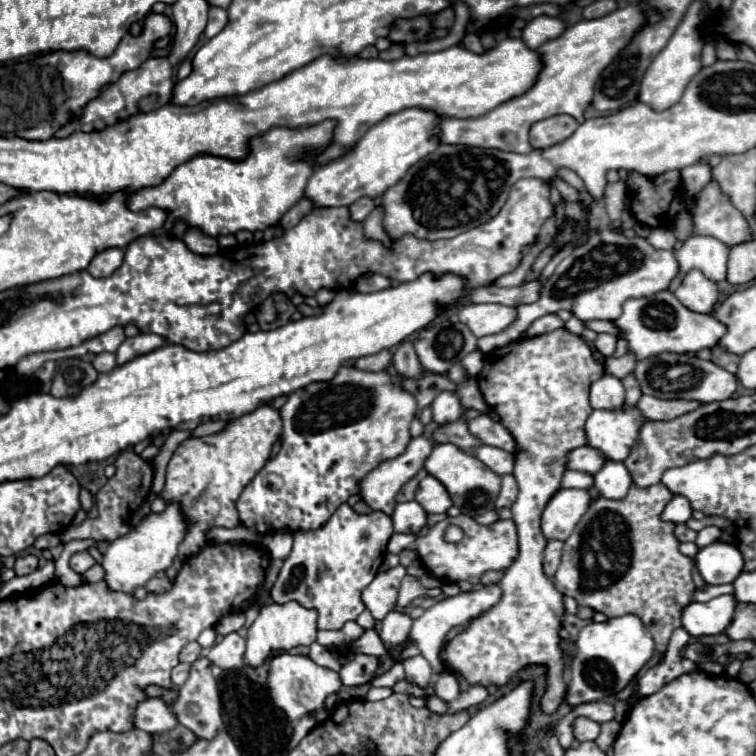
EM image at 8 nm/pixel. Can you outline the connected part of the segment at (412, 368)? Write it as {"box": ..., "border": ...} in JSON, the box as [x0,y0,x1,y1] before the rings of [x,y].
{"box":[393,341,425,379],"border":[[[405,341],[405,343],[399,345],[397,353],[393,355],[393,365],[395,365],[399,377],[417,379],[417,377],[425,375],[425,369],[423,369],[423,365],[417,359],[413,343],[409,343],[409,341]]]}

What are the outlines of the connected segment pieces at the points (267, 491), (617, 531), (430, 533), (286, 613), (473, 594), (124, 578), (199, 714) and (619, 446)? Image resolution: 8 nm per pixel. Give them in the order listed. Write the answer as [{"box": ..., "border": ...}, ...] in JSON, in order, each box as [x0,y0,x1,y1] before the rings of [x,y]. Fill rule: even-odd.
[{"box":[237,365,417,535],"border":[[[343,365],[331,381],[313,383],[291,393],[281,407],[285,431],[281,435],[281,451],[267,461],[237,499],[241,523],[259,535],[269,531],[295,533],[301,529],[319,529],[341,503],[359,493],[359,483],[369,471],[381,465],[381,461],[393,459],[405,451],[411,439],[409,425],[415,411],[417,403],[413,395],[403,391],[399,385],[391,385],[387,371],[369,373],[353,365]]]},{"box":[553,483,695,655],"border":[[[661,483],[645,487],[645,489],[631,485],[629,493],[619,501],[605,499],[599,495],[597,501],[593,501],[589,505],[587,513],[577,523],[573,535],[565,541],[561,565],[559,565],[557,573],[553,575],[553,583],[555,583],[557,591],[567,597],[573,597],[579,603],[579,607],[591,607],[593,611],[599,611],[607,617],[619,617],[619,615],[627,615],[627,613],[637,615],[643,621],[643,625],[649,629],[649,633],[653,635],[655,649],[661,655],[665,655],[665,651],[667,651],[673,629],[681,627],[681,613],[683,613],[685,605],[691,603],[691,595],[695,591],[695,583],[691,577],[693,561],[679,551],[679,541],[673,533],[675,523],[661,521],[661,513],[671,499],[673,499],[673,493],[669,493],[669,489]],[[585,549],[593,551],[593,555],[597,559],[597,571],[605,579],[609,579],[605,585],[601,585],[601,581],[597,581],[599,575],[595,571],[583,569],[583,551]]]},{"box":[387,515,519,585],"border":[[[459,515],[459,517],[447,517],[441,523],[433,525],[427,529],[423,535],[405,535],[405,533],[395,533],[387,545],[389,553],[399,553],[403,549],[415,549],[419,553],[421,563],[425,569],[437,577],[443,583],[457,583],[457,581],[471,581],[473,585],[479,583],[479,577],[489,571],[505,571],[515,559],[519,551],[517,543],[517,527],[513,521],[497,521],[493,525],[479,525],[473,517],[469,515]],[[449,525],[457,525],[463,529],[463,539],[459,543],[449,543],[445,541],[445,529]]]},{"box":[245,601,317,667],"border":[[[291,601],[285,605],[269,605],[263,607],[255,623],[249,627],[247,633],[247,651],[245,651],[245,661],[251,667],[261,667],[267,659],[271,659],[277,653],[285,653],[293,647],[301,645],[311,645],[317,639],[317,611],[305,609],[299,603]]]},{"box":[409,583,501,673],"border":[[[491,583],[491,585],[485,585],[481,589],[475,589],[475,591],[467,591],[467,593],[459,593],[455,597],[447,597],[447,599],[441,599],[437,601],[433,607],[429,607],[419,619],[413,621],[411,625],[411,631],[409,631],[409,641],[413,645],[419,647],[421,655],[431,663],[431,667],[441,673],[443,665],[439,661],[439,649],[443,645],[443,639],[445,635],[457,627],[457,625],[467,625],[471,619],[475,619],[479,613],[491,609],[493,605],[497,605],[497,601],[501,599],[501,587],[497,583]]]},{"box":[101,505,187,593],"border":[[[167,505],[163,513],[159,515],[151,513],[125,537],[115,539],[107,547],[101,561],[101,567],[105,569],[105,583],[109,585],[109,589],[121,593],[133,593],[137,587],[143,587],[151,577],[155,577],[159,569],[167,569],[177,555],[177,545],[181,543],[185,529],[187,523],[179,513],[179,505]]]},{"box":[171,657,223,739],"border":[[[201,657],[191,665],[189,679],[185,685],[179,689],[177,701],[171,705],[173,713],[177,715],[179,723],[191,729],[199,739],[213,739],[221,729],[223,729],[223,719],[221,719],[221,699],[219,699],[219,689],[217,681],[211,675],[211,663],[209,659]]]},{"box":[585,407,645,461],"border":[[[637,407],[617,411],[593,411],[585,423],[587,445],[609,461],[625,461],[639,437],[645,417]]]}]

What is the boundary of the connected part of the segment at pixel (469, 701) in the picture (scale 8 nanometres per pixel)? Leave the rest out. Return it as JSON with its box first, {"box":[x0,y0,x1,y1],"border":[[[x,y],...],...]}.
{"box":[447,685,487,713],"border":[[[471,685],[469,691],[461,693],[457,699],[453,699],[453,701],[449,703],[447,713],[459,713],[459,711],[465,711],[465,709],[469,709],[469,707],[473,707],[473,705],[483,703],[485,699],[487,699],[487,689],[485,689],[483,685]]]}

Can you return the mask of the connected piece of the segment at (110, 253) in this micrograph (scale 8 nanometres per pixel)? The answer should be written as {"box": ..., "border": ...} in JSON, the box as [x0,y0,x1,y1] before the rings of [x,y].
{"box":[87,249,123,277],"border":[[[105,249],[99,255],[95,255],[87,271],[93,277],[109,277],[113,271],[119,269],[121,261],[123,261],[123,249]]]}

